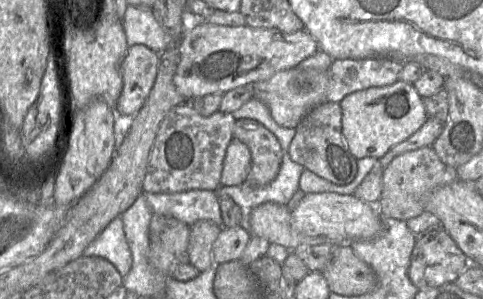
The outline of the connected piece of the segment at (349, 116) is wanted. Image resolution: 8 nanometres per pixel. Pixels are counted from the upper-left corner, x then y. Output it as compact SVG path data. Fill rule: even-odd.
M400 80L390 86L354 92L339 104L342 109L342 136L357 160L365 157L380 159L392 147L417 132L428 118L423 98L412 84Z

